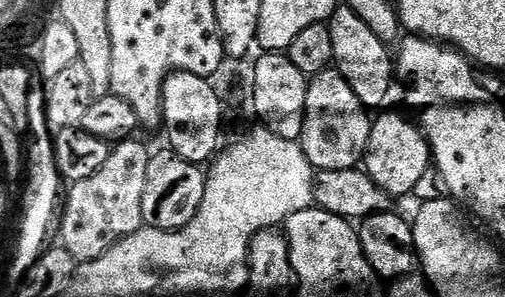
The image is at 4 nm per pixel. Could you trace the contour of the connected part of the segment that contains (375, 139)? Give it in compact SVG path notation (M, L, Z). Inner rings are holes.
M381 115L372 120L369 128L369 147L365 150L363 170L389 196L409 195L431 171L431 152L425 132L416 122L401 115Z

